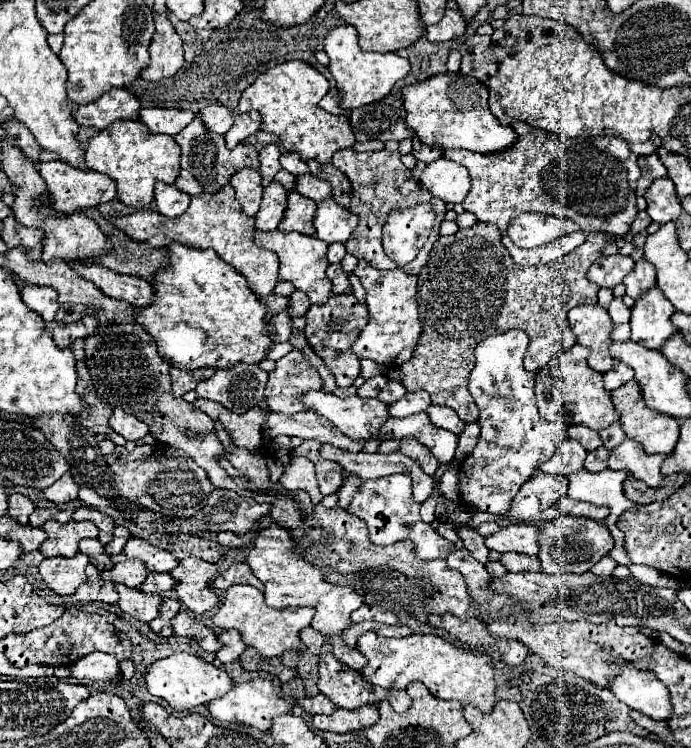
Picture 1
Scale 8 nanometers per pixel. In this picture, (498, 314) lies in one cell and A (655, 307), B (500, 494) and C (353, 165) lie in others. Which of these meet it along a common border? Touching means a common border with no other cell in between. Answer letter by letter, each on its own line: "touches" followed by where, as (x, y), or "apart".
A: apart
B: touches (474, 362)
C: touches (428, 254)

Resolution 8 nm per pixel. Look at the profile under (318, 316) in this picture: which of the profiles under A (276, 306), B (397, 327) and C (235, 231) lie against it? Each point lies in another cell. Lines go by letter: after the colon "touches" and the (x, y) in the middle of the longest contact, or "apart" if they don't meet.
A: apart
B: touches (359, 332)
C: apart

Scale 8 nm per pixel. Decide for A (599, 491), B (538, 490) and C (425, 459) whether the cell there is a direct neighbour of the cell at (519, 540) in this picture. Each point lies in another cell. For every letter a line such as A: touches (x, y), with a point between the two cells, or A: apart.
A: apart
B: touches (524, 522)
C: apart

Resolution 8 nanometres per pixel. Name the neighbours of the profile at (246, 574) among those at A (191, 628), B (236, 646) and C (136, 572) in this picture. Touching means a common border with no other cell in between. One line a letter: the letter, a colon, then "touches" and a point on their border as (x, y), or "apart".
A: apart
B: apart
C: apart

